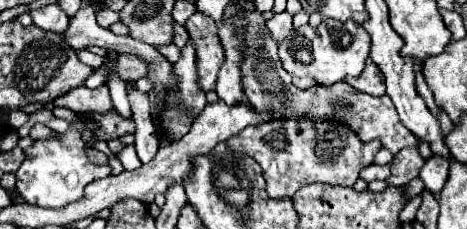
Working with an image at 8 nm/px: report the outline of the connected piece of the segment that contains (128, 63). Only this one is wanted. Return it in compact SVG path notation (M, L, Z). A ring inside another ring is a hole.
M119 54L115 62L107 58L107 66L109 72L115 68L123 80L139 80L149 74L149 64L139 56L131 56L131 54Z

